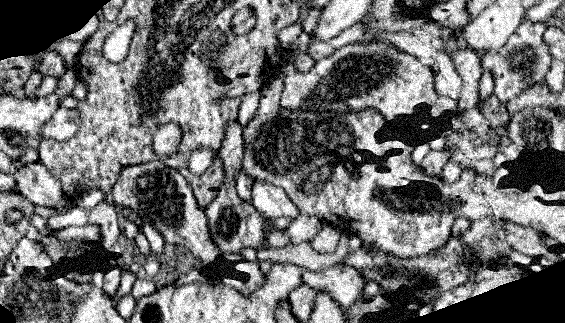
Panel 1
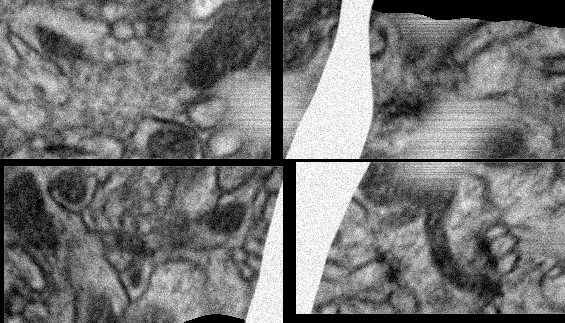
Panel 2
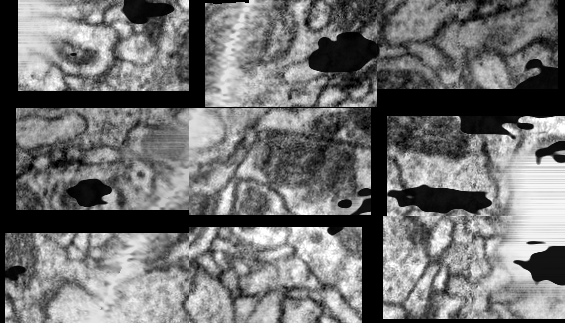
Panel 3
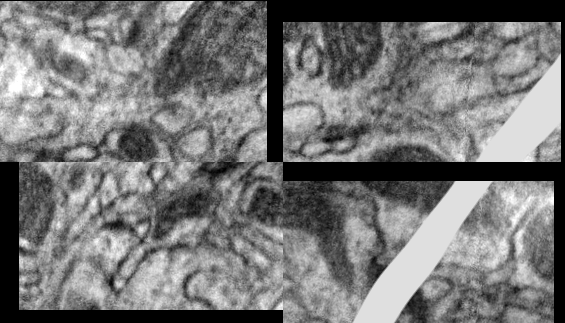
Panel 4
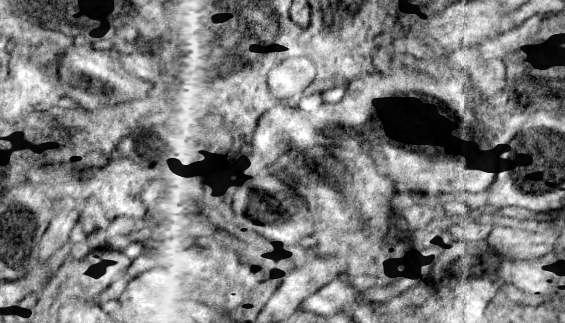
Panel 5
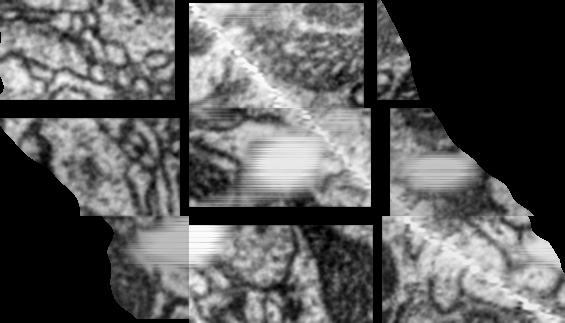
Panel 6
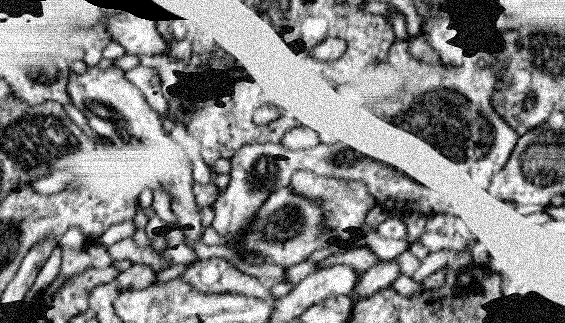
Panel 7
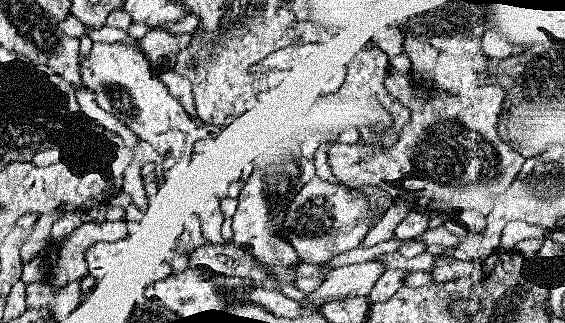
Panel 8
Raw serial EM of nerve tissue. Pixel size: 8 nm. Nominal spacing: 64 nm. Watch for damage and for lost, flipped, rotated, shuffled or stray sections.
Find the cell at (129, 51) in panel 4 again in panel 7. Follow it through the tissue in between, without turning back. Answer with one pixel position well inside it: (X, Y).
(149, 81)

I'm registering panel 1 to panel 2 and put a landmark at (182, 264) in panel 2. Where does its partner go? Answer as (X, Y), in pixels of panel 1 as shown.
(200, 286)

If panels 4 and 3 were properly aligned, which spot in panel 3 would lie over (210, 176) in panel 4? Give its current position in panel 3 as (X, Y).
(195, 180)

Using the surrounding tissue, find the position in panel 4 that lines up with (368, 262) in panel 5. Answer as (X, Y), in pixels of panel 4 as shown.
(346, 310)

